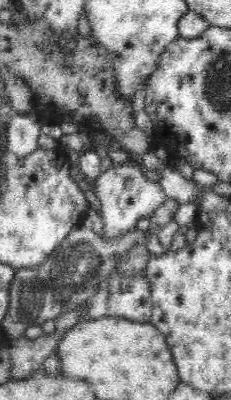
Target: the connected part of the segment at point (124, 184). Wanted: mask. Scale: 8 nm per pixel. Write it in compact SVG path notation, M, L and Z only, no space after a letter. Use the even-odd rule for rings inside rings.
M139 162L113 164L94 180L94 192L99 199L99 210L103 221L104 239L113 240L135 230L137 222L144 216L153 215L166 200L161 185L145 178L145 169Z

